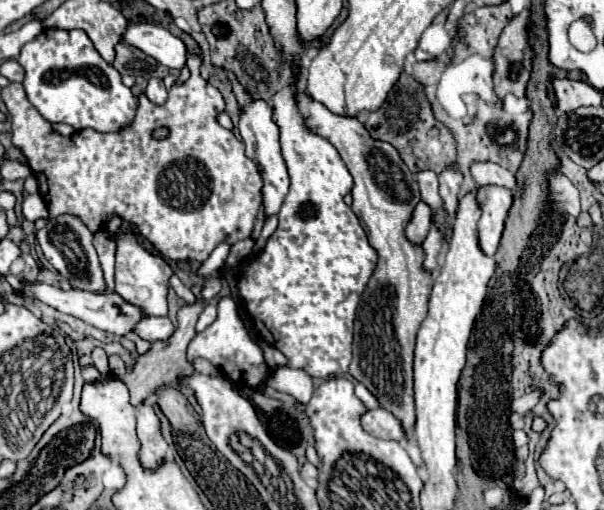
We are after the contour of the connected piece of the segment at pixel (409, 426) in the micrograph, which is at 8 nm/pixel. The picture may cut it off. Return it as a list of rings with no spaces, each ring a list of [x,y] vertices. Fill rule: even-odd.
[[[299,89],[295,93],[295,101],[297,101],[297,109],[307,125],[309,131],[321,135],[323,139],[327,139],[329,143],[335,145],[335,149],[339,151],[341,159],[345,161],[349,173],[353,175],[353,213],[357,215],[361,227],[365,229],[367,237],[369,237],[369,245],[377,251],[379,263],[361,295],[361,303],[359,303],[359,311],[357,311],[357,319],[355,319],[355,341],[353,341],[353,361],[349,367],[349,373],[361,381],[379,401],[379,405],[387,411],[391,411],[403,431],[405,437],[409,439],[413,435],[415,429],[415,399],[413,399],[413,347],[415,347],[415,337],[419,331],[419,325],[425,321],[427,317],[427,297],[431,291],[431,281],[433,275],[431,273],[423,273],[421,263],[423,263],[423,249],[409,243],[405,233],[403,233],[403,223],[409,221],[413,207],[417,205],[417,201],[421,199],[419,195],[419,187],[415,181],[415,175],[409,171],[409,167],[403,163],[399,151],[381,139],[371,137],[371,133],[367,131],[367,127],[359,121],[359,117],[343,117],[343,115],[335,115],[331,113],[323,103],[313,101],[313,97],[305,91]]]

